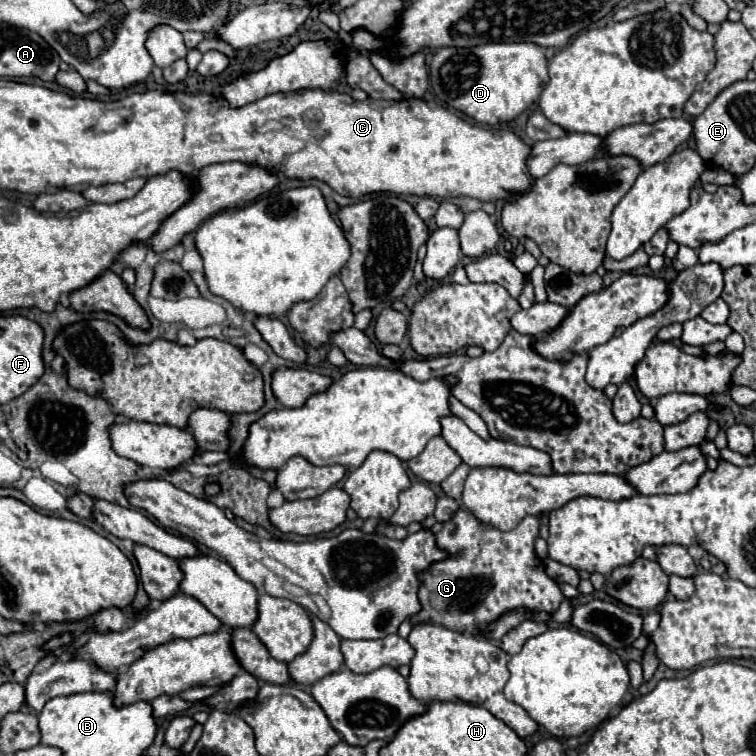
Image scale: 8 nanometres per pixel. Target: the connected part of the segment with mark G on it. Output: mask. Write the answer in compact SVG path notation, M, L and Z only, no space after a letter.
M459 508L451 520L447 520L441 528L441 532L437 532L437 544L447 550L451 556L459 554L457 558L447 558L445 562L437 562L433 564L425 574L421 574L421 590L419 590L419 598L423 604L421 614L415 614L413 618L409 618L411 622L433 622L433 624L443 624L445 628L457 630L457 632L469 632L469 634L477 634L481 628L485 628L489 622L493 622L495 618L499 618L505 610L513 610L513 608L521 608L525 606L527 610L543 610L553 614L561 602L565 600L563 592L559 590L559 586L545 574L543 568L539 568L539 560L535 556L533 550L533 542L535 536L539 534L539 516L527 516L519 522L519 526L511 532L501 532L495 526L487 526L483 522L479 522L469 510Z

